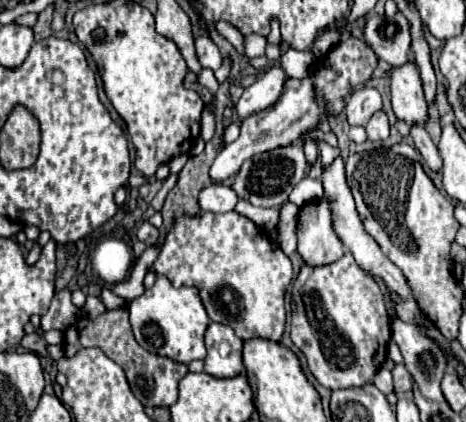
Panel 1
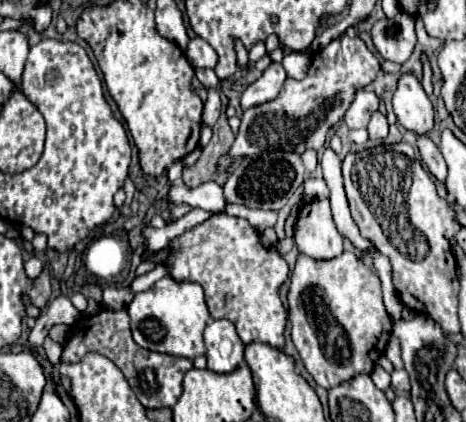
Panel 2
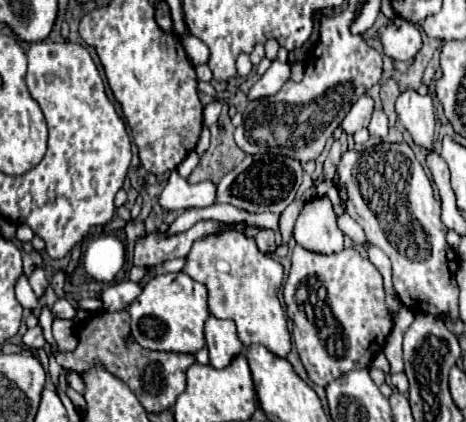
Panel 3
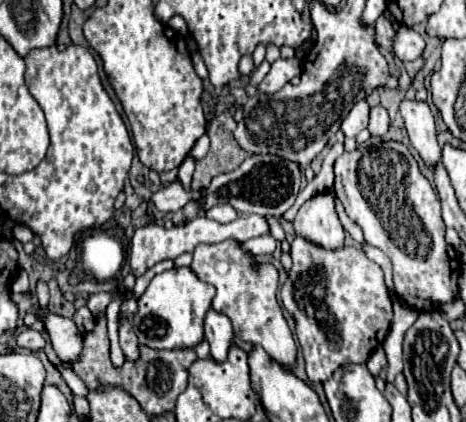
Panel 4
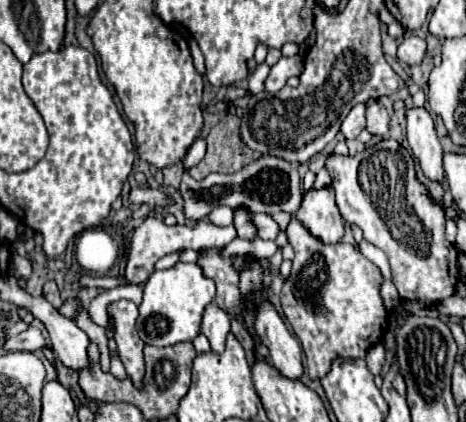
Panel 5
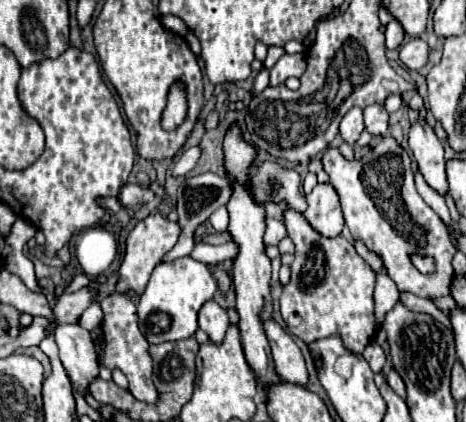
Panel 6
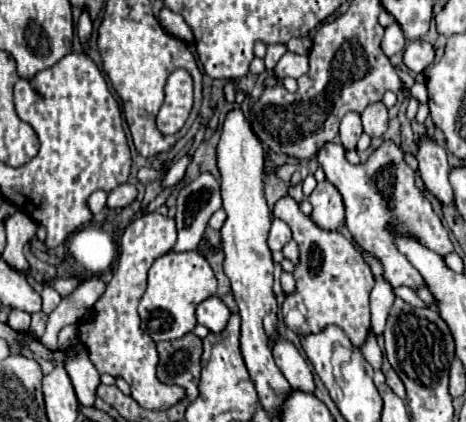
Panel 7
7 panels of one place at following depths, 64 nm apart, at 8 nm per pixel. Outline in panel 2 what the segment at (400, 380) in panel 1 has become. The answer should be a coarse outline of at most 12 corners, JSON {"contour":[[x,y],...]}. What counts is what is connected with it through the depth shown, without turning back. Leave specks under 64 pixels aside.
{"contour":[[406,370],[392,372],[392,388],[396,392],[410,392]]}

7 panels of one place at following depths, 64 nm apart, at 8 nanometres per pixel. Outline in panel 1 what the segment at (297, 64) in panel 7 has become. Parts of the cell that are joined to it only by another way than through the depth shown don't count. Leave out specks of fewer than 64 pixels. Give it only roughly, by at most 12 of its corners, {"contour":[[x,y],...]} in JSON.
{"contour":[[280,64],[270,66],[236,104],[238,118],[272,106],[286,80]]}

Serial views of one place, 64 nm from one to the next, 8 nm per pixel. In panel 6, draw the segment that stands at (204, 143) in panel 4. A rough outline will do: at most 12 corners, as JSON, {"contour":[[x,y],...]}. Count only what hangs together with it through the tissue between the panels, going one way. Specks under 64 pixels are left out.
{"contour":[[198,146],[182,152],[172,176],[186,176],[200,158]]}

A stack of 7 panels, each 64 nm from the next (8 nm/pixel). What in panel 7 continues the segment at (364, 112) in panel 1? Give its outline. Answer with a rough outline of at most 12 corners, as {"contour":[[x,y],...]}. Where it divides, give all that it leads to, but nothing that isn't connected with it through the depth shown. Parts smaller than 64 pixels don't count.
{"contour":[[348,112],[340,124],[344,150],[356,150],[362,134],[360,114]]}

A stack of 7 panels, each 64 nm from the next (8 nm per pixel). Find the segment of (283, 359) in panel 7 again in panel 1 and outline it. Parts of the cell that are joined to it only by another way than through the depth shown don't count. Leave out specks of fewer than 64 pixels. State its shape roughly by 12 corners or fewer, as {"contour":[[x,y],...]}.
{"contour":[[182,216],[152,270],[280,342],[288,256],[248,218]]}

